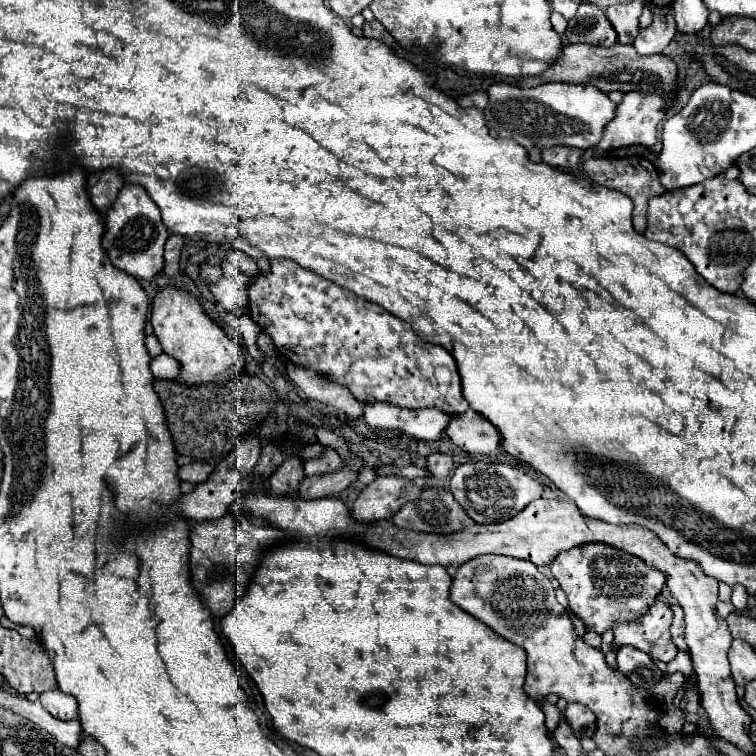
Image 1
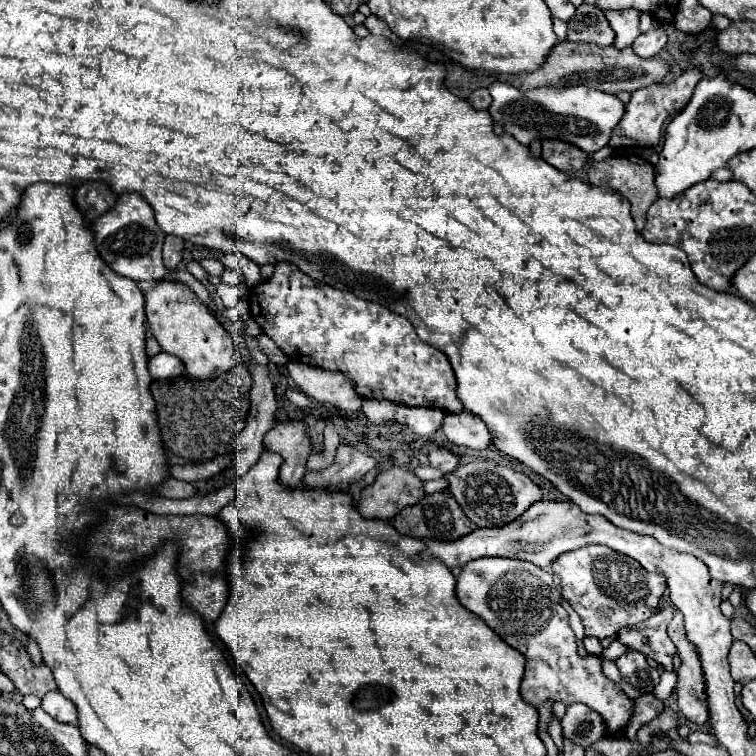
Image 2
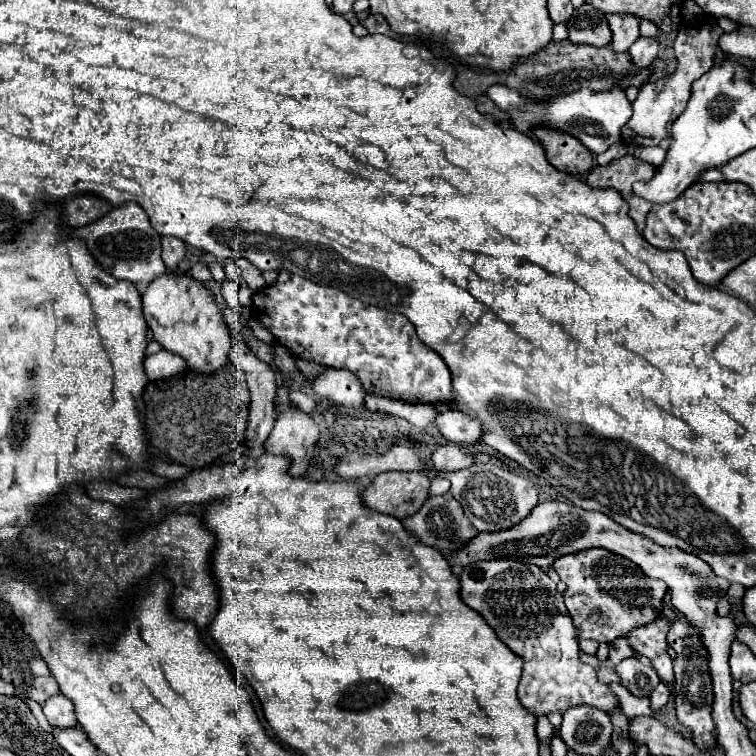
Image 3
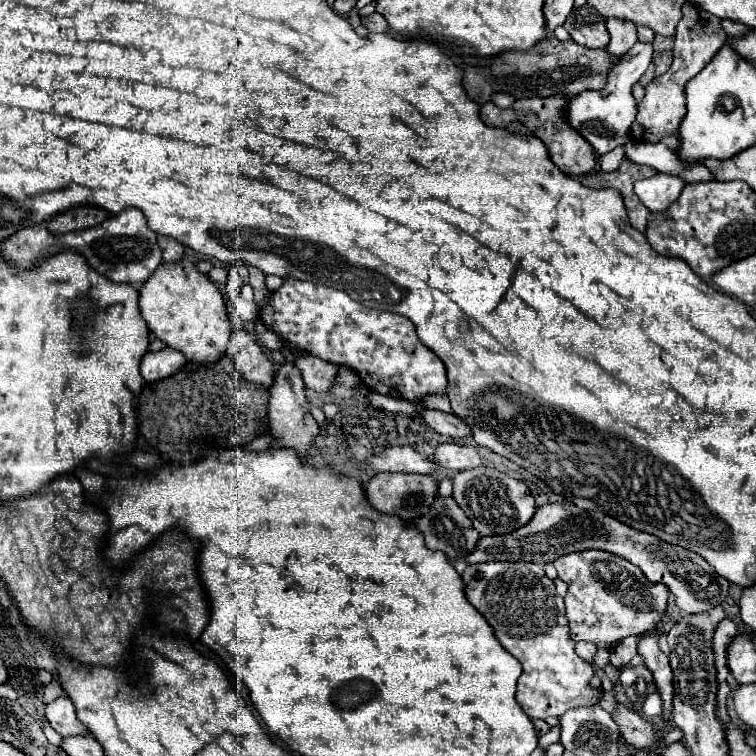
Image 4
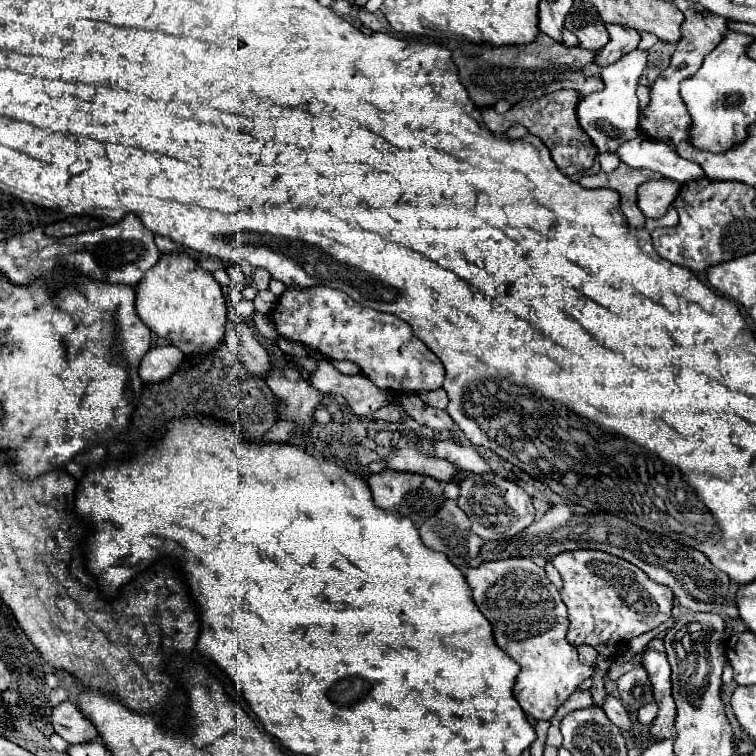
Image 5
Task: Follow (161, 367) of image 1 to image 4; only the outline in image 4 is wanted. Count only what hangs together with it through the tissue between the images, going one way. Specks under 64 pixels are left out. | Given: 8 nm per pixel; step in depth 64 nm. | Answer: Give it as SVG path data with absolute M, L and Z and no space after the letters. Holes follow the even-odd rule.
M164 348L158 352L146 352L140 364L140 374L146 382L158 382L158 380L164 380L176 374L176 370L184 366L184 362L186 362L184 354L172 348Z

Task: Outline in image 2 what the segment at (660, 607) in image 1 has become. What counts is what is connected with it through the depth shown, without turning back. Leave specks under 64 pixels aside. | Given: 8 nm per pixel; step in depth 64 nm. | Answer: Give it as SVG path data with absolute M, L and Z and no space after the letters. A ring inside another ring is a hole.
M658 610L648 622L622 630L618 634L618 640L626 644L630 650L636 650L646 658L652 658L664 670L672 670L672 658L676 654L676 646L672 646L672 640L666 634L670 620L672 620L670 610Z

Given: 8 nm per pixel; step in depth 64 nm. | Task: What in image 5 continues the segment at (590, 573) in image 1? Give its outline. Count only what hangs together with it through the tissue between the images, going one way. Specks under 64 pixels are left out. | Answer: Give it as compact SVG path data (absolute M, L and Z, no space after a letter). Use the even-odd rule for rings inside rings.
M574 550L558 554L552 564L564 582L560 596L568 606L570 628L566 640L572 646L586 644L598 654L614 658L616 648L622 648L626 640L658 628L672 616L672 590L652 582L640 568L622 558L598 550Z

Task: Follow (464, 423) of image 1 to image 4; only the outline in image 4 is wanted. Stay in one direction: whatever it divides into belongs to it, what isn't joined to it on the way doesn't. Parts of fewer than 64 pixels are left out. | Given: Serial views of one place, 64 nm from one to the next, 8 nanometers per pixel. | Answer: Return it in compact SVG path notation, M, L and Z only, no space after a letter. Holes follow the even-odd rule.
M422 402L416 404L416 410L418 410L418 416L420 416L432 430L440 432L442 436L448 436L448 438L464 438L464 436L470 436L468 426L464 426L464 420L456 418L454 414L426 408Z

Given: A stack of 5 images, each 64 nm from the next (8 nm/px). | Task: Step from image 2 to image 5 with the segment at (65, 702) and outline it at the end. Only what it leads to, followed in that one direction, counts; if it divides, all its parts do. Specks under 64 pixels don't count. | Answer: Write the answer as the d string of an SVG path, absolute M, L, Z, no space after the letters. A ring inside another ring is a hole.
M64 702L52 710L52 724L56 734L60 734L68 744L84 744L98 738L96 726L84 718L78 706Z

